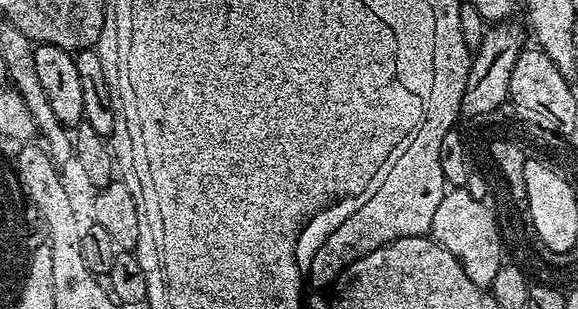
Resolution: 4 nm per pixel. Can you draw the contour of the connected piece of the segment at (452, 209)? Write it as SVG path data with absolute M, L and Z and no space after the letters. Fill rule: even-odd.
M447 189L430 225L430 234L434 241L448 252L452 252L452 256L456 256L460 268L464 268L464 276L468 276L472 284L483 288L488 288L492 280L496 280L496 272L500 272L504 264L504 243L498 229L498 219L495 217L495 211L489 205L486 207L486 204L483 199L472 196L469 189Z

